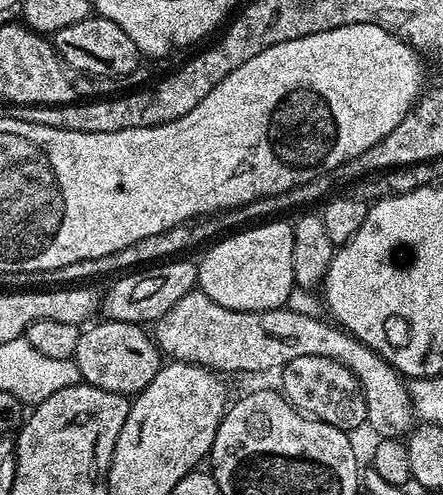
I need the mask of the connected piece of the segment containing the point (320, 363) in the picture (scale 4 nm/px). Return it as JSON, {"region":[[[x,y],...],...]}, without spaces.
{"region":[[[301,355],[301,359],[293,359],[293,363],[283,366],[281,376],[281,392],[299,412],[344,431],[364,428],[367,408],[363,389],[359,386],[357,375],[337,359],[327,359],[321,355]]]}

